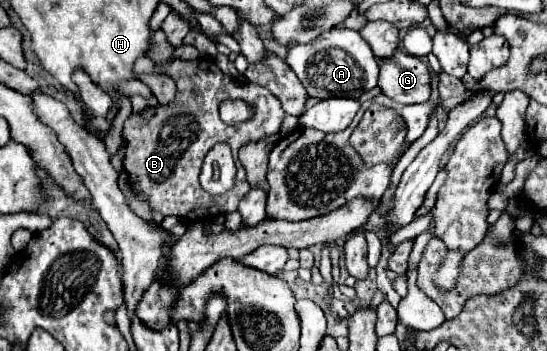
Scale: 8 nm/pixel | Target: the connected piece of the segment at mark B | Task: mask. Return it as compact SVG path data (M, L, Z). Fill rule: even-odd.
M197 58L191 62L173 60L163 66L157 64L155 72L165 72L175 78L177 96L167 106L161 106L149 122L143 122L139 114L131 114L125 122L125 140L129 144L125 152L125 170L131 176L133 190L147 198L151 210L183 220L207 220L237 210L239 200L249 192L249 182L237 176L235 194L211 196L199 186L197 180L201 162L217 142L231 144L231 150L237 156L237 150L245 142L279 132L285 110L267 88L255 84L235 86L235 78L223 74L211 58ZM227 98L243 98L255 110L255 114L245 122L233 126L225 124L219 118L219 104Z

